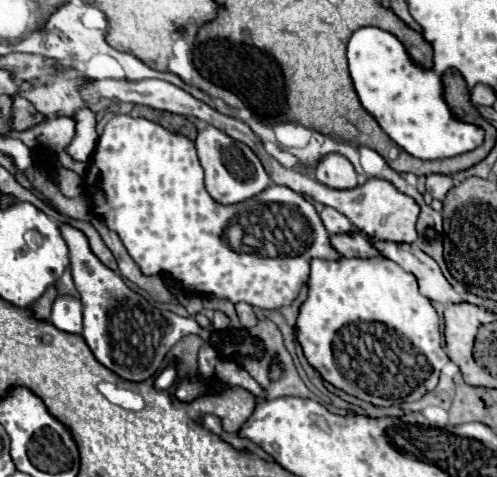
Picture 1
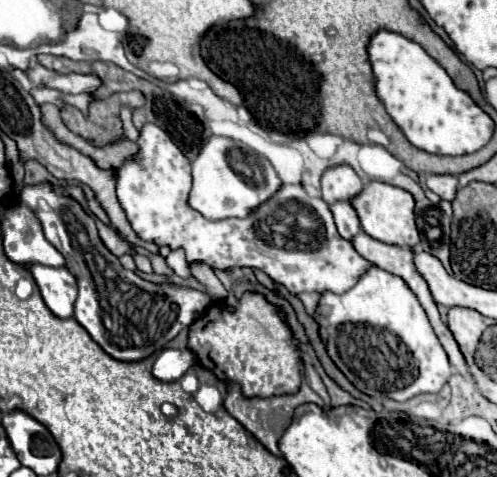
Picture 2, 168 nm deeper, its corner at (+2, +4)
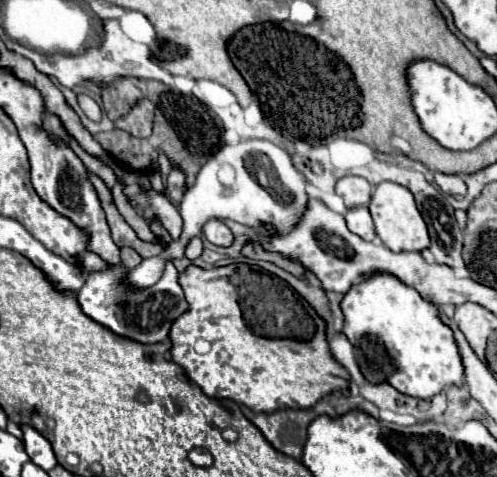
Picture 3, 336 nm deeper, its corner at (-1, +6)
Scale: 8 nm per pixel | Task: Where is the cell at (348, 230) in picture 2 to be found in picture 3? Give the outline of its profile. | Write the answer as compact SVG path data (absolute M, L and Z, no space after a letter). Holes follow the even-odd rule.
M366 206L350 208L348 214L346 214L346 224L360 238L364 238L364 240L376 240L374 222L372 222L372 216L370 216L370 212L368 212Z

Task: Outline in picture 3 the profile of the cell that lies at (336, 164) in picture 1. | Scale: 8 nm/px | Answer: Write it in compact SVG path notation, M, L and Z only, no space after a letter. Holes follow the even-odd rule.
M346 176L340 178L336 184L336 192L344 198L344 204L348 208L356 206L366 206L372 198L372 186L368 180L358 178L358 176Z

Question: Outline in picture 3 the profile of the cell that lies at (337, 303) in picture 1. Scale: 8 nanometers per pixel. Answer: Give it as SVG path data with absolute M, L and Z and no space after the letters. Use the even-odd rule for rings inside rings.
M376 274L376 278L368 278L360 286L352 286L342 300L342 312L346 324L342 332L356 346L356 360L364 374L370 376L370 382L390 382L398 392L414 398L432 398L448 386L464 386L464 364L454 340L454 332L442 322L440 310L424 302L412 286L404 286L398 278L390 274Z

